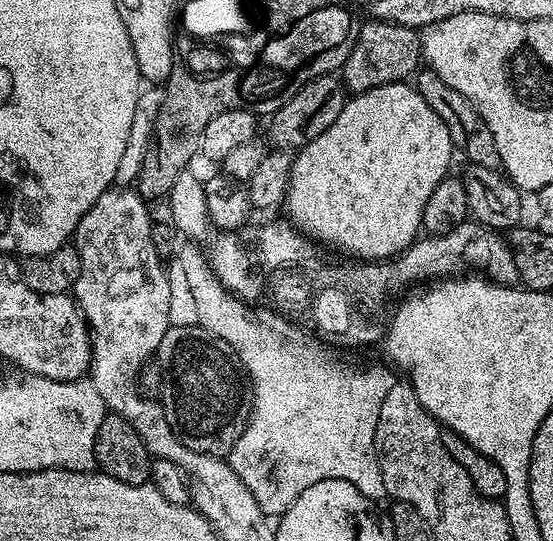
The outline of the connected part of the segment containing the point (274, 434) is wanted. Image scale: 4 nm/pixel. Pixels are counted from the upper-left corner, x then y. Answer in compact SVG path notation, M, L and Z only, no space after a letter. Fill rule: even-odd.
M251 323L251 368L246 370L251 384L251 415L247 418L247 427L241 433L237 445L233 445L229 462L233 473L245 481L245 489L257 497L257 505L269 517L278 517L283 515L309 489L309 485L317 485L317 481L326 479L348 479L358 491L366 498L372 501L386 500L388 498L385 489L385 481L381 477L381 465L379 464L379 455L375 452L375 434L377 433L377 417L381 413L381 401L385 401L385 393L393 389L397 382L396 376L391 376L383 367L367 367L362 371L359 367L342 367L331 355L326 355L314 342L308 347L295 347L295 343L283 343L275 331L267 331L267 327L259 327L259 323Z

